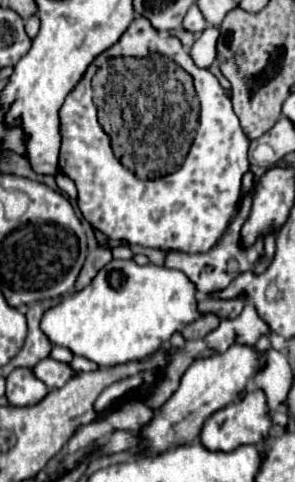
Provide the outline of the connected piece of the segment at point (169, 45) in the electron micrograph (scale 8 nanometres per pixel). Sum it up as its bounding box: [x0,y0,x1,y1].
[59,17,249,253]

